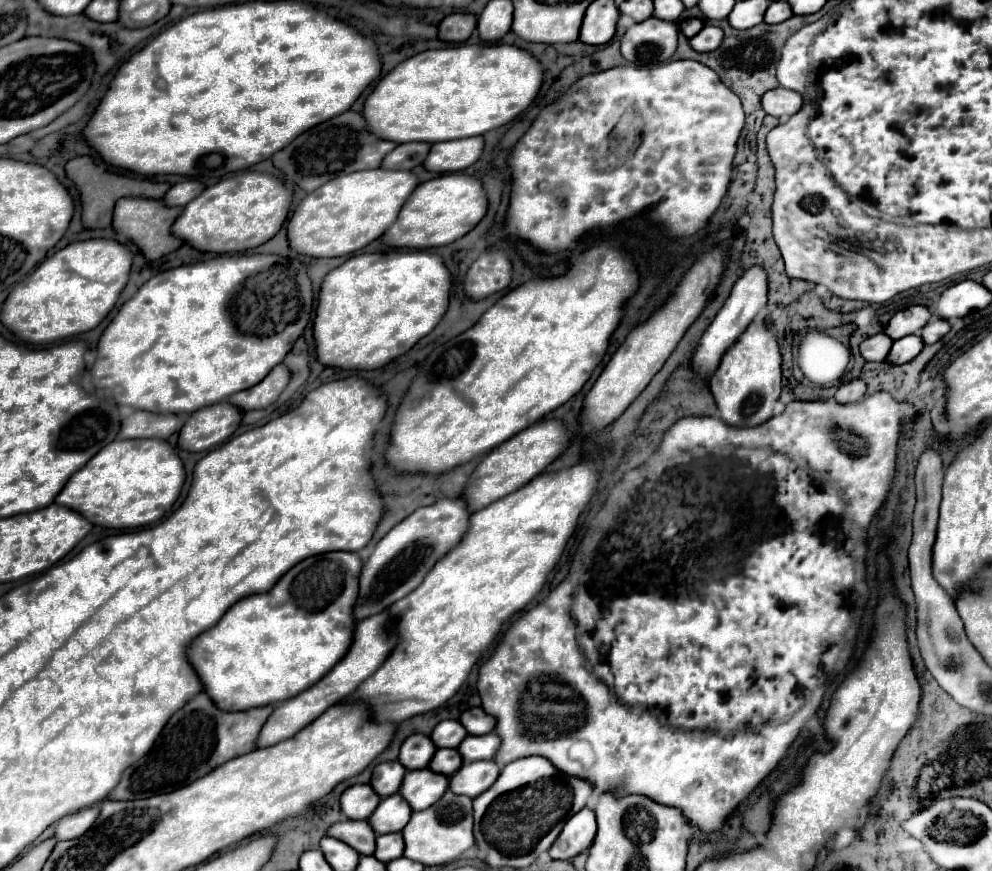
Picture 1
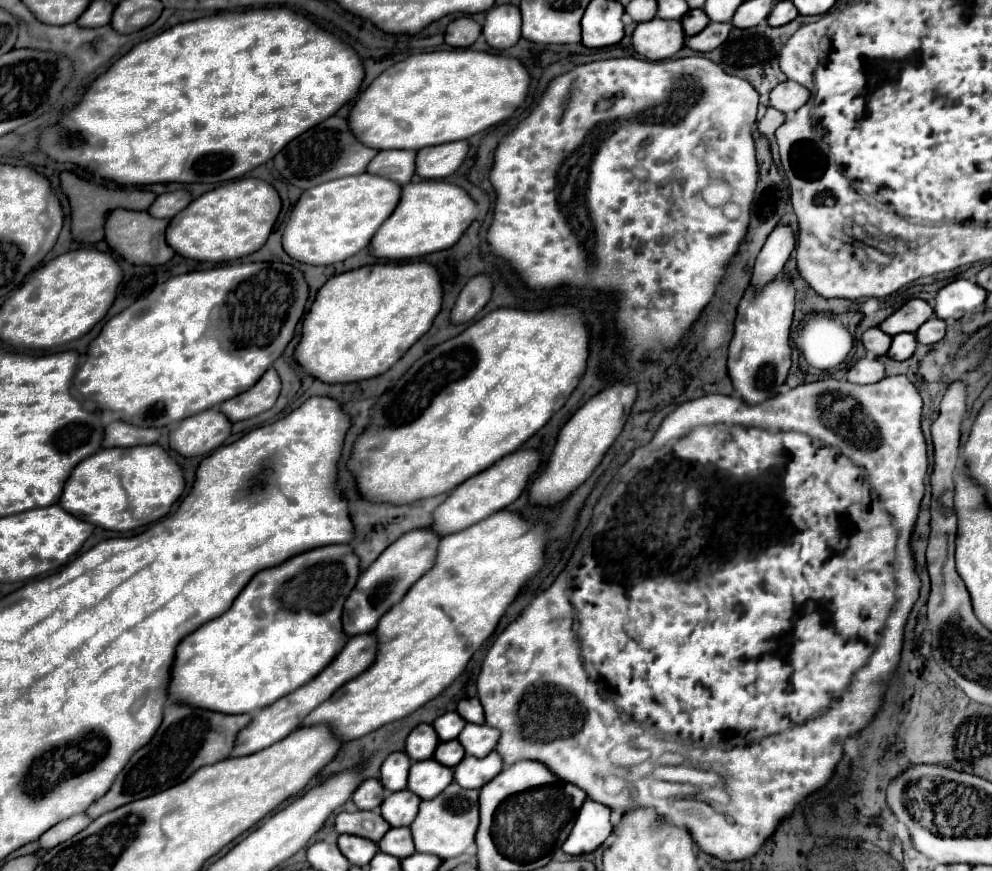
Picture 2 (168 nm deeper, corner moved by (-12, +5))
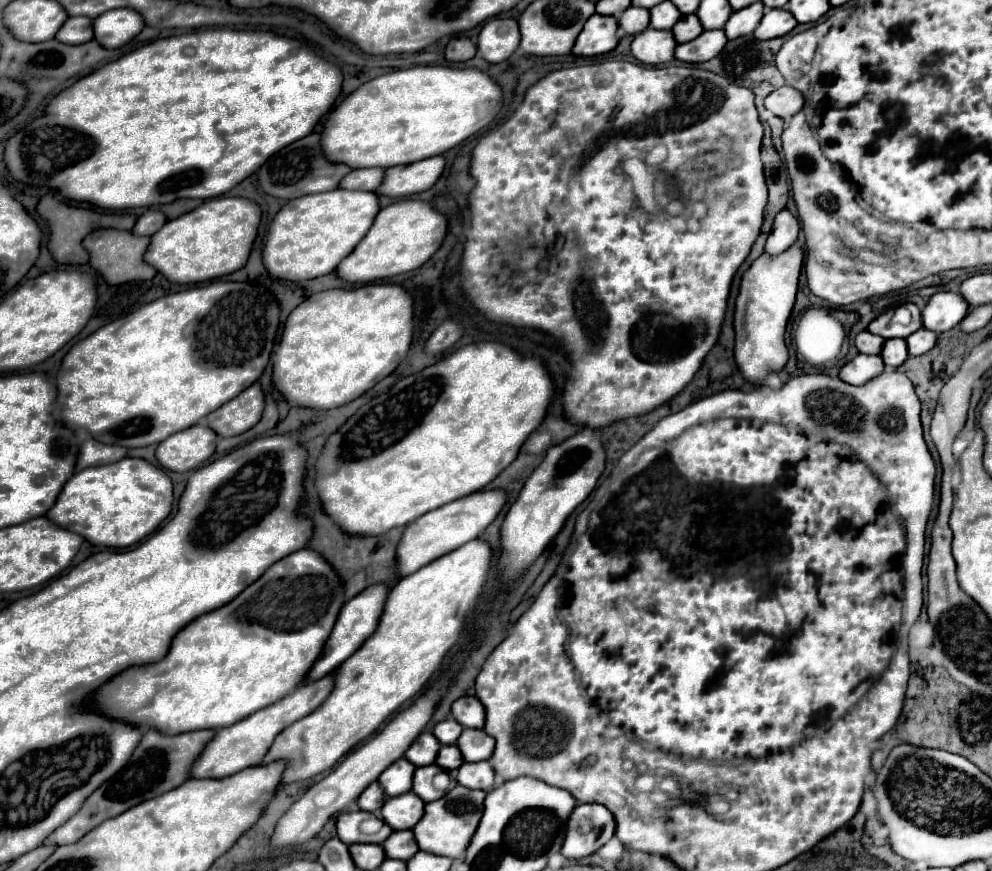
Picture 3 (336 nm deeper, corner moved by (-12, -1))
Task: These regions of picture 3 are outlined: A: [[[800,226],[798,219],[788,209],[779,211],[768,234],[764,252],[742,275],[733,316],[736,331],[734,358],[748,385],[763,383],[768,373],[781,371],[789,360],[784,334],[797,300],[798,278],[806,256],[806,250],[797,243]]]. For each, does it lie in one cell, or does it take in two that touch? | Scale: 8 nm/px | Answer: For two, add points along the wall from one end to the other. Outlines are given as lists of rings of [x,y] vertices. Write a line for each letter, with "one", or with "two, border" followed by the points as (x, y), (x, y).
A: two, border (796, 242), (794, 241), (785, 250), (781, 250), (777, 254), (764, 253)

